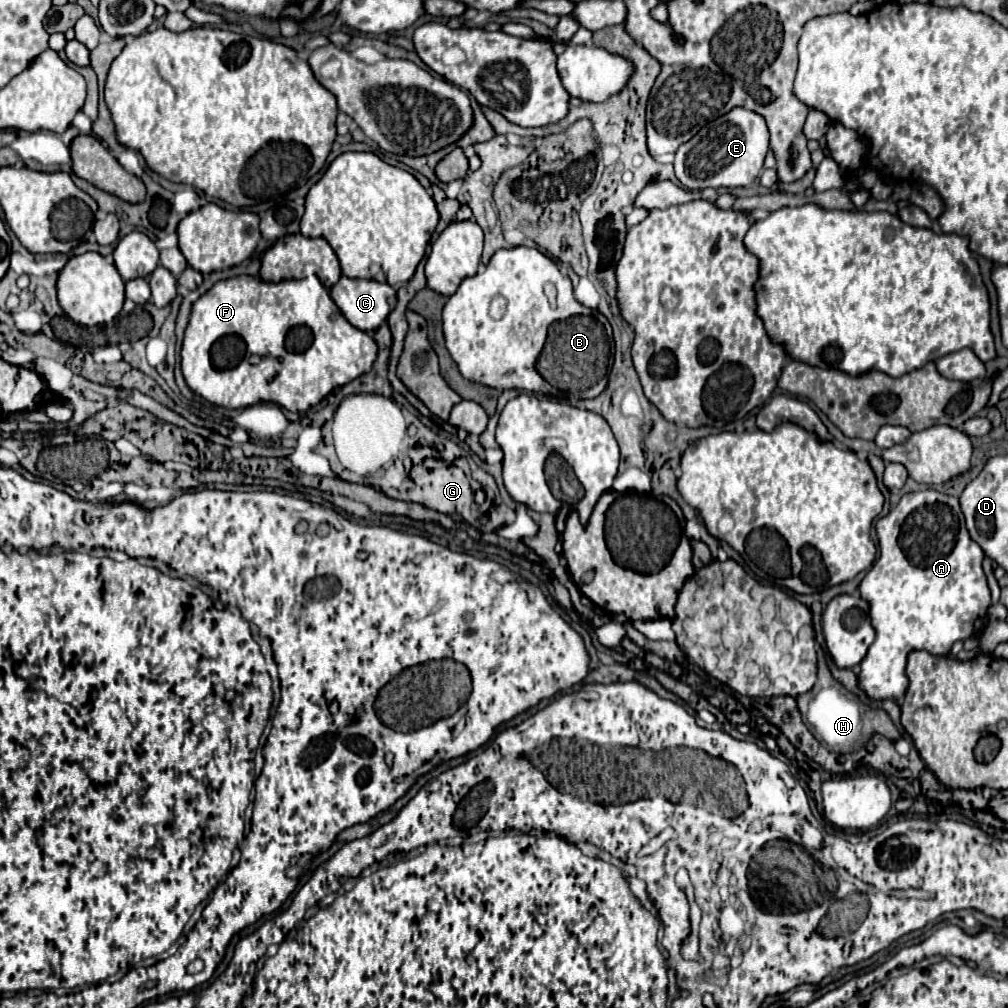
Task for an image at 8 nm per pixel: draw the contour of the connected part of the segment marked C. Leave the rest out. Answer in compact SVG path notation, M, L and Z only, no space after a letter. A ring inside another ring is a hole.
M342 276L330 290L330 296L346 320L362 332L376 330L396 306L396 290L376 280Z

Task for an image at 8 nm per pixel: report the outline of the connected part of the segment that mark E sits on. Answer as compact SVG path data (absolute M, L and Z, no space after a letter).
M734 108L732 112L706 124L688 144L682 144L676 152L674 172L680 184L688 190L702 188L744 188L754 184L762 172L762 164L768 152L768 126L762 116L748 112L746 108Z

